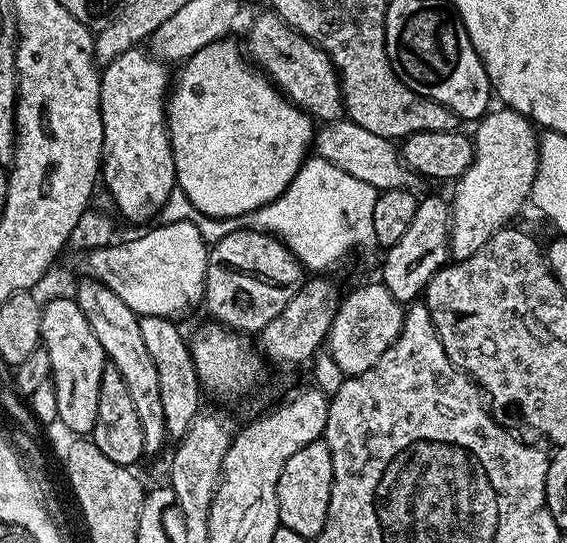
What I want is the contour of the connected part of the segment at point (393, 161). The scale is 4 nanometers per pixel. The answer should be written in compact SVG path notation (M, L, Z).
M342 119L322 124L315 134L313 149L316 156L331 164L345 169L367 185L373 185L376 191L420 190L422 176L416 174L404 161L400 148L390 139L378 137L355 122Z

